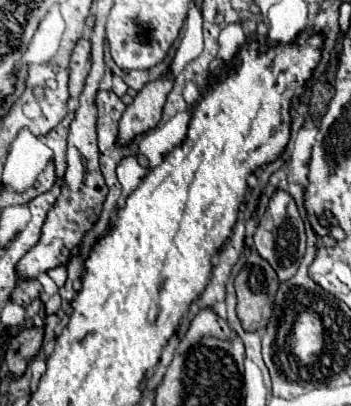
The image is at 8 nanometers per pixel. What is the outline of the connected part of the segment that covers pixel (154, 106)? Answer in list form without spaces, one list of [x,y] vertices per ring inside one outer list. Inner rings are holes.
[[[164,74],[162,78],[146,84],[138,92],[138,96],[126,108],[118,124],[118,136],[116,136],[118,146],[130,146],[138,136],[158,126],[170,86],[172,86],[172,80],[168,80]]]

